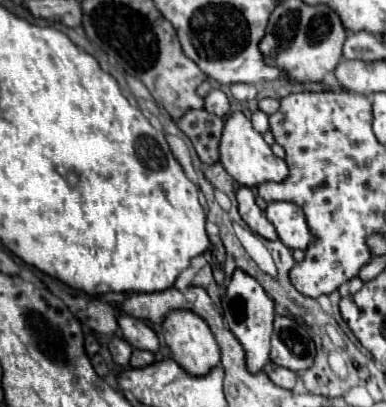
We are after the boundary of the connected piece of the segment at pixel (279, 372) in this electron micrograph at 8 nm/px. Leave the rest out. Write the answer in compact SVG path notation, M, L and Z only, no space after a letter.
M269 361L269 363L263 367L263 373L267 373L267 377L269 377L275 385L279 385L279 387L283 387L283 389L293 389L293 387L295 387L297 373L293 373L291 369L279 367L279 365L275 365L275 363Z

